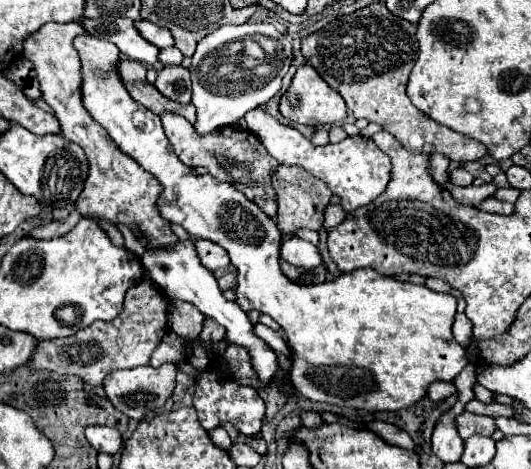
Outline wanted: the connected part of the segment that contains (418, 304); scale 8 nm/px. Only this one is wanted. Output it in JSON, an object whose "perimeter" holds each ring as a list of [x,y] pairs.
{"perimeter":[[[90,35],[74,39],[74,47],[82,63],[82,105],[84,109],[108,131],[112,141],[130,155],[144,171],[152,173],[162,185],[162,195],[157,201],[160,215],[188,231],[194,239],[208,239],[224,247],[232,265],[238,269],[236,277],[236,301],[240,309],[264,311],[282,325],[284,337],[294,351],[290,369],[290,381],[298,393],[312,401],[332,403],[340,407],[356,407],[364,411],[398,411],[416,405],[434,381],[454,381],[454,377],[466,365],[466,349],[452,337],[452,323],[456,315],[456,299],[450,293],[436,293],[424,285],[396,281],[380,275],[374,269],[358,269],[348,275],[340,275],[332,281],[314,285],[298,285],[288,281],[280,267],[280,241],[282,233],[276,221],[268,217],[256,203],[244,197],[230,183],[220,183],[212,175],[198,175],[192,167],[186,167],[174,153],[170,141],[164,135],[160,117],[148,111],[144,105],[132,101],[126,93],[116,63],[120,63],[120,51],[108,41],[100,41]]]}

